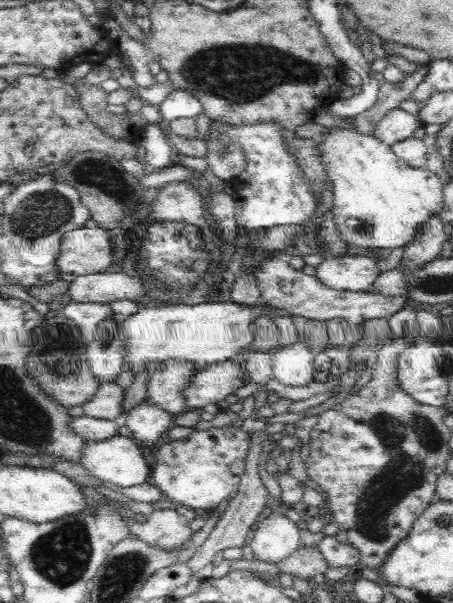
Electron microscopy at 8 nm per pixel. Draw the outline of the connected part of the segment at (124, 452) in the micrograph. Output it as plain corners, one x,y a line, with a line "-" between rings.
121,435
99,441
87,440
81,453
81,465
97,479
103,482
110,481
122,488
142,485
149,477
149,466
141,448
133,438

